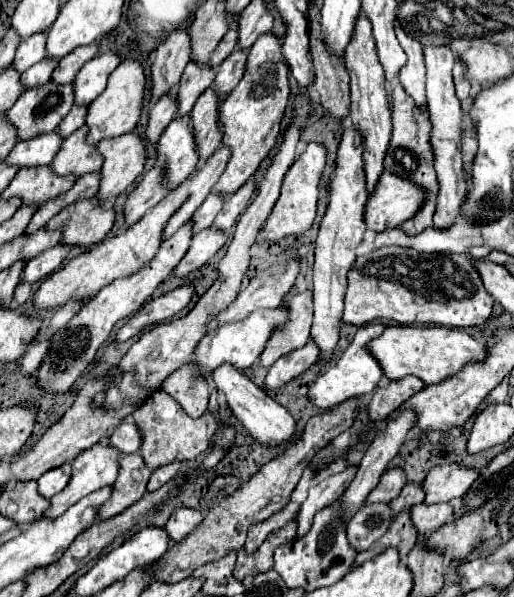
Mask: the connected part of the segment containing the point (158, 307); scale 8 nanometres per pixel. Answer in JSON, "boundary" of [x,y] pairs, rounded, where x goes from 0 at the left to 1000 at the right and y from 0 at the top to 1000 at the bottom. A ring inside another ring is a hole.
{"boundary":[[[348,479],[348,482],[340,482],[340,486],[333,486],[333,489],[317,492],[317,496],[309,496],[309,499],[290,503],[274,519],[267,519],[251,533],[251,539],[239,549],[232,549],[232,556],[224,563],[224,573],[243,573],[255,563],[270,559],[278,549],[337,533],[344,523],[352,523],[368,509],[372,492],[375,492],[372,482]]]}

